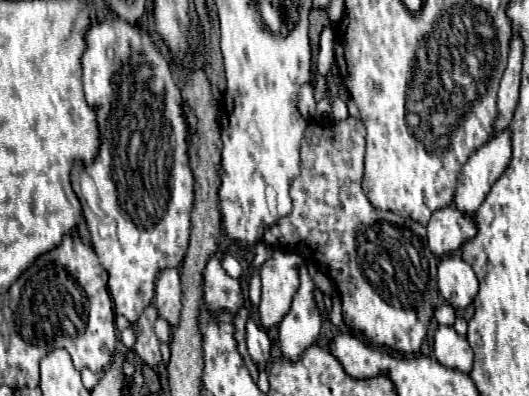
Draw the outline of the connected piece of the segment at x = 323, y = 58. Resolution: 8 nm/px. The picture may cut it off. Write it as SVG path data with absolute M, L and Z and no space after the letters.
M324 28L322 36L320 36L320 54L318 54L318 74L320 76L328 76L330 66L334 62L334 32L332 28Z

